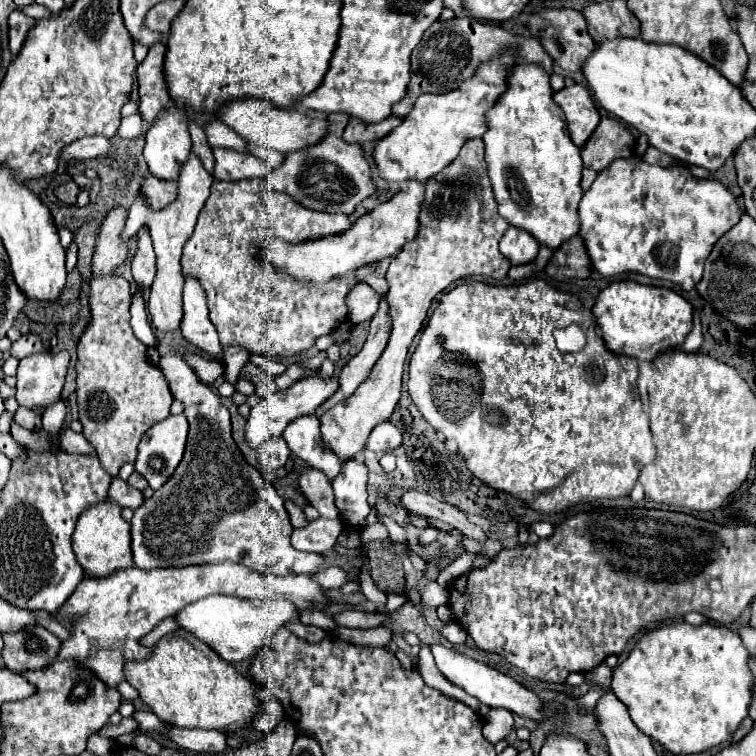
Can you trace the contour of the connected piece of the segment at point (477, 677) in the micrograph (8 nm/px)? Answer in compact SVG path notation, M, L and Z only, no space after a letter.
M433 643L429 645L431 653L435 655L435 663L437 663L437 669L457 687L465 689L469 695L477 697L483 705L487 707L505 707L521 717L529 717L529 719L535 719L535 721L541 721L543 717L547 717L547 711L543 709L541 701L537 699L537 695L533 691L529 691L527 687L523 687L521 683L517 683L515 679L511 679L509 675L481 663L481 661L475 661L451 647L445 647L445 645L439 645L439 643Z

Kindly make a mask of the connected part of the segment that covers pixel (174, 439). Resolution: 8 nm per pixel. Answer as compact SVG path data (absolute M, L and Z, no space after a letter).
M171 415L159 423L155 423L141 439L139 443L139 453L137 453L137 461L135 461L135 471L139 471L147 481L149 487L155 491L159 489L175 471L175 467L179 465L181 457L183 457L183 449L185 449L185 441L187 441L187 419L185 415Z

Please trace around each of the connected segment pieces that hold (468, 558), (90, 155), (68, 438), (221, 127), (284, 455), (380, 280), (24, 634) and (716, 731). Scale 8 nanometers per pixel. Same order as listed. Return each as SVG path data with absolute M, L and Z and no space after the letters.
M465 551L463 555L459 555L451 565L447 565L441 573L439 573L439 577L437 577L437 581L441 583L441 585L447 585L453 577L457 577L457 575L461 575L461 573L467 573L469 569L473 569L473 561L477 559L477 551Z
M101 135L83 137L83 139L77 139L75 143L69 143L63 149L63 153L59 155L59 161L63 161L63 163L69 163L73 159L87 161L87 159L95 159L95 157L107 153L109 149L111 149L111 141Z
M63 429L59 433L59 445L67 453L85 453L85 455L95 455L93 447L87 443L87 439L81 433L75 433L71 429Z
M213 119L203 129L205 129L207 143L211 149L213 147L229 147L229 149L237 149L237 151L249 151L247 141L243 137L239 137L235 131L231 131L231 127L227 127L219 119Z
M269 439L267 447L259 449L259 461L263 467L267 467L269 471L277 471L279 467L283 467L289 459L291 451L285 443L285 439Z
M369 275L369 277L363 279L363 282L367 283L380 295L386 294L389 288L386 279L384 277L377 277L377 275Z
M25 627L23 631L15 631L15 635L3 635L5 647L1 657L7 669L21 673L25 669L41 669L53 663L59 641L53 633L43 627Z
M685 621L671 623L647 631L639 637L625 661L613 669L613 693L627 705L633 723L659 741L665 749L677 755L701 753L715 745L729 741L737 725L747 717L751 701L751 689L755 683L753 673L747 667L749 651L743 647L741 637L727 627L703 623L699 627Z

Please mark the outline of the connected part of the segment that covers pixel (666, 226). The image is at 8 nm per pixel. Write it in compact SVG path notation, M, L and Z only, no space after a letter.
M639 155L629 159L615 159L611 167L599 171L591 189L583 195L579 203L581 229L579 237L583 239L591 265L603 277L637 271L649 277L669 279L679 283L685 291L693 289L703 275L703 263L713 249L715 241L727 233L741 217L741 209L735 203L735 197L727 187L713 179L697 179L685 167L657 167L643 161Z

